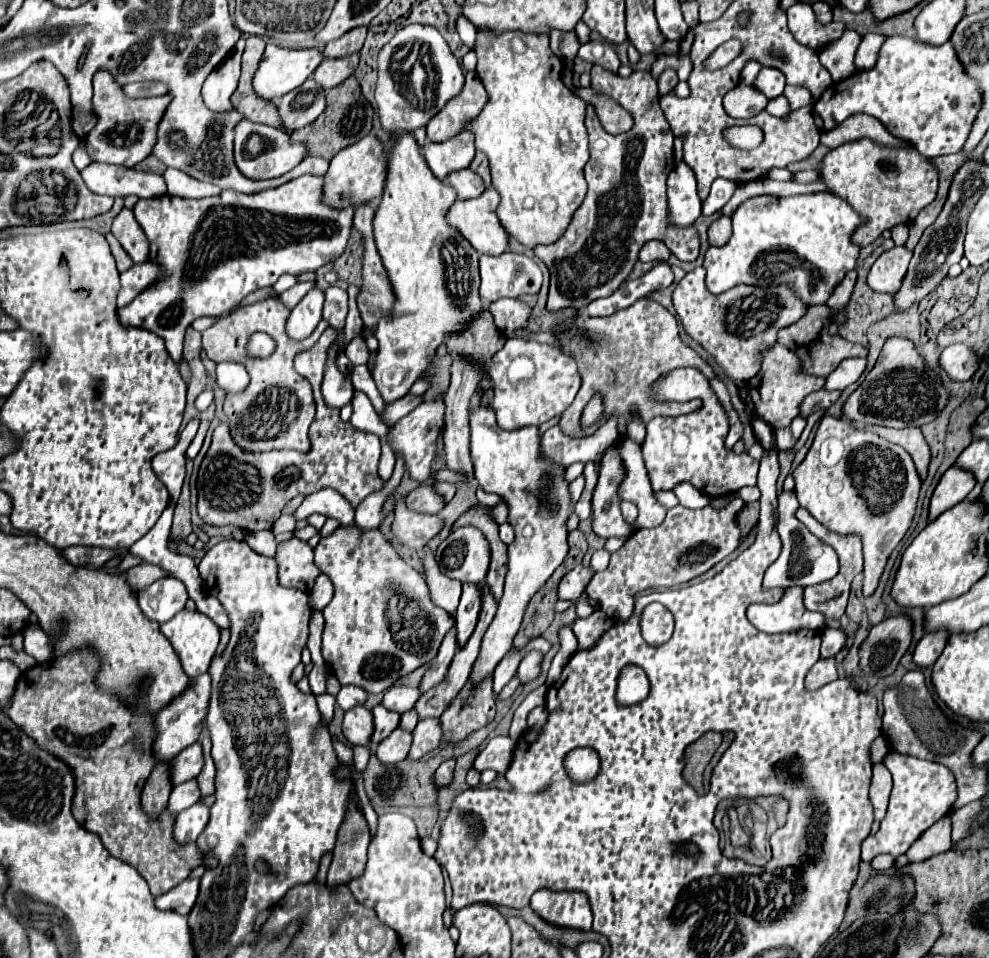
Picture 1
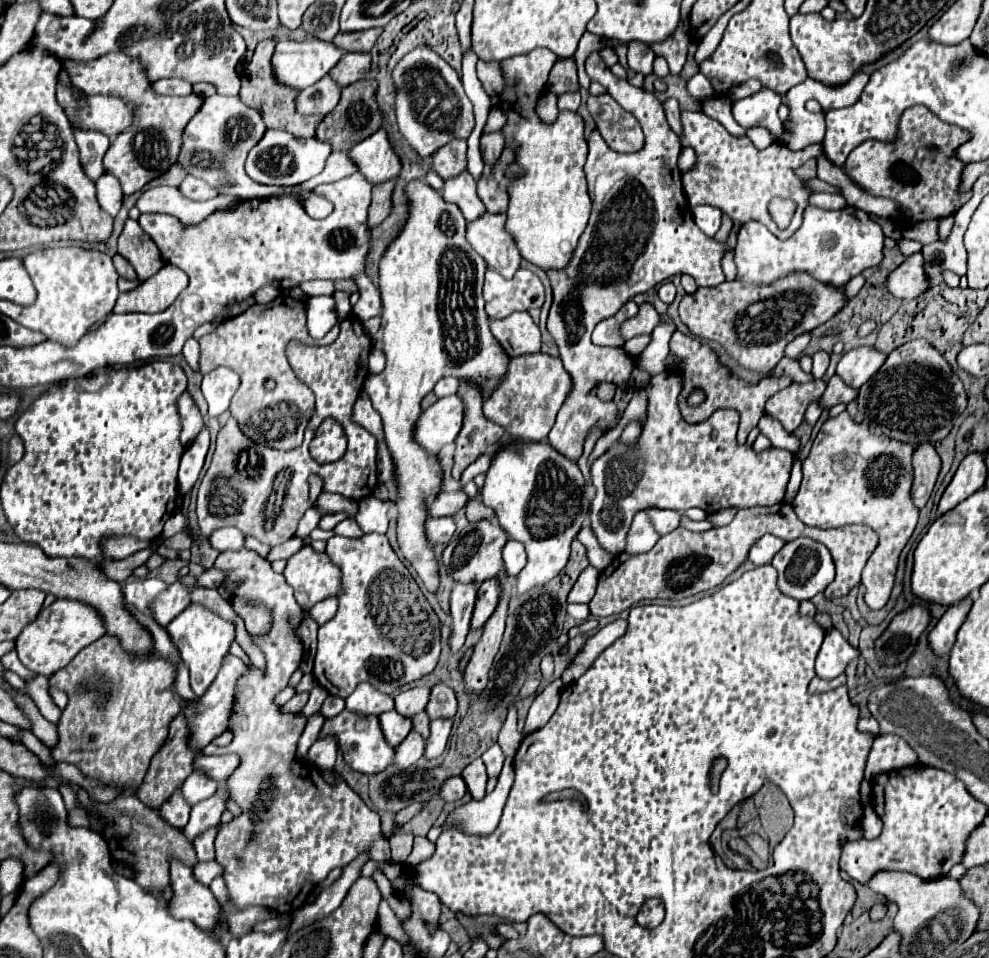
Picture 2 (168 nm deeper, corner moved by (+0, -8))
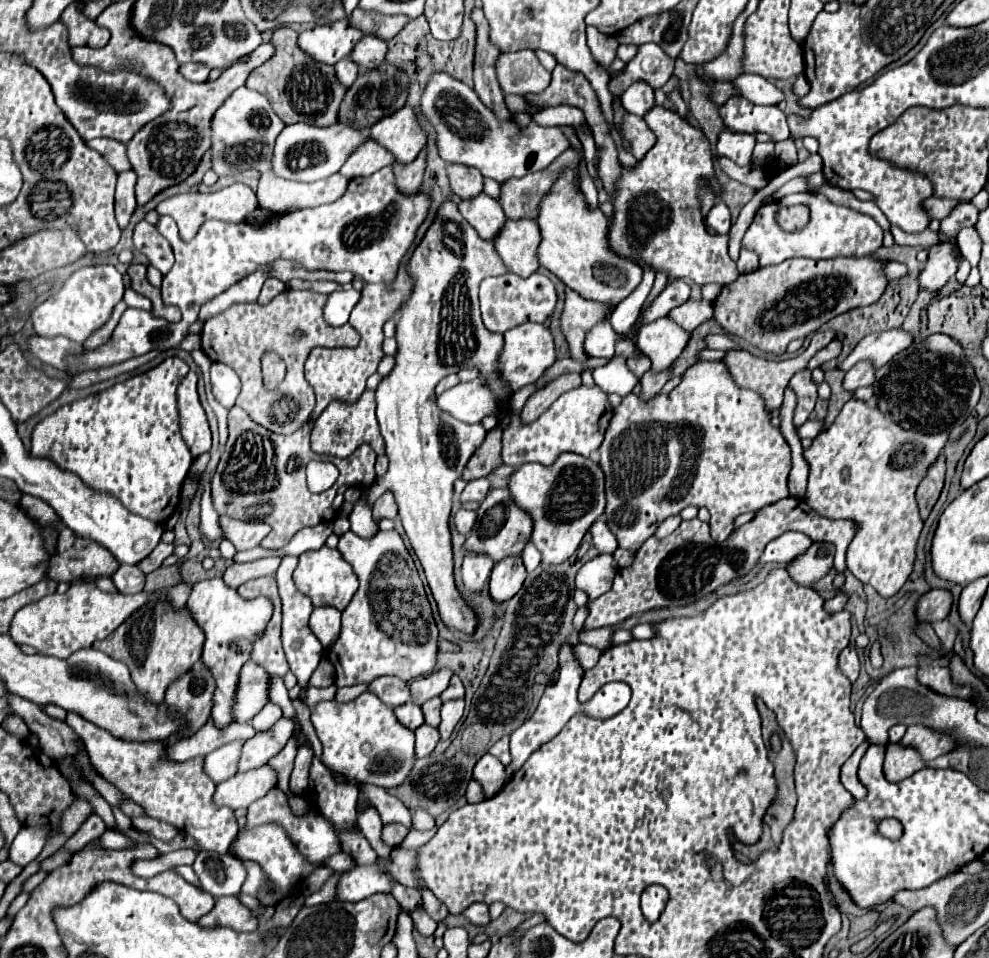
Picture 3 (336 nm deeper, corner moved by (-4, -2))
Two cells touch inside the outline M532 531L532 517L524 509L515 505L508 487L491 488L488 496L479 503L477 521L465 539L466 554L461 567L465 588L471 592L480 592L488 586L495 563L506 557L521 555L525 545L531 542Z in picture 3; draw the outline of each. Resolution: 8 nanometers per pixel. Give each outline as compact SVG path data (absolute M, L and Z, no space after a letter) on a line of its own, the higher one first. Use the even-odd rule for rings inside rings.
M493 487L484 501L479 503L477 521L465 539L465 552L482 553L497 563L506 557L521 555L525 545L531 542L532 531L532 517L524 509L515 505L508 487Z
M467 552L462 564L461 576L465 588L469 591L480 592L488 586L491 571L496 562L482 553Z

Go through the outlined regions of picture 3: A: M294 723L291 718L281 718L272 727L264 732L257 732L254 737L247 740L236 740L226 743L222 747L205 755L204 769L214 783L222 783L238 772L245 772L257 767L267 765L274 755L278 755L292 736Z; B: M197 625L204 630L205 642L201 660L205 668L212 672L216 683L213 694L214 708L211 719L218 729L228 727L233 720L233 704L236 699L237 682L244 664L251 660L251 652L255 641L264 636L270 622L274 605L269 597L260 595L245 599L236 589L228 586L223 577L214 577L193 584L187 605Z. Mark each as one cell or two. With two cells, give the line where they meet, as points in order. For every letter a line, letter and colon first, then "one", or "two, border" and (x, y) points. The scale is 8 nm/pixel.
A: two, border (245, 740), (240, 749), (239, 771)
B: one

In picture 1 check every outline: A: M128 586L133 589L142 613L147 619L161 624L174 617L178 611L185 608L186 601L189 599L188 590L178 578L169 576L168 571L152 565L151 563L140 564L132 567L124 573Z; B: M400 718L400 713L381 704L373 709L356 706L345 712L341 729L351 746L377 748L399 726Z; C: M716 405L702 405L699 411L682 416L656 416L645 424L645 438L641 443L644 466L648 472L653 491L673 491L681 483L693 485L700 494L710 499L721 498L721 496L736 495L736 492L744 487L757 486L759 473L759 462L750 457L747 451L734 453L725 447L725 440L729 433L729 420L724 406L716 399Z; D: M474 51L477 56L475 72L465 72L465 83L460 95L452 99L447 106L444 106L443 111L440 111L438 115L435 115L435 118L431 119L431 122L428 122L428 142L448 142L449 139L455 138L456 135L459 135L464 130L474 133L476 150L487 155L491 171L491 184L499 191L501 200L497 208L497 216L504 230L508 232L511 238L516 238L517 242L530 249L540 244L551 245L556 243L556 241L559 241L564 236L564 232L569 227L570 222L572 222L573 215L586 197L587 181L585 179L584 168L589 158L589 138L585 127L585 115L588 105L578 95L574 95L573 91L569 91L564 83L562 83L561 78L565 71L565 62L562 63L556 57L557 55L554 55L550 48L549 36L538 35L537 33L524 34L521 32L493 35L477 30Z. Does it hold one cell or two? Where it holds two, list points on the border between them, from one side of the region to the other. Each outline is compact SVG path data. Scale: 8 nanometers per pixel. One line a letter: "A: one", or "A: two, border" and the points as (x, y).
A: two, border (169, 576), (157, 578), (150, 584), (138, 587), (134, 591)
B: two, border (371, 709), (373, 731), (369, 745)
C: one
D: two, border (476, 71), (487, 92), (488, 100), (465, 129)

